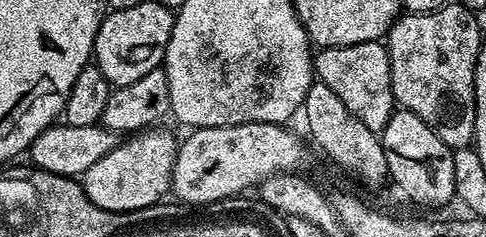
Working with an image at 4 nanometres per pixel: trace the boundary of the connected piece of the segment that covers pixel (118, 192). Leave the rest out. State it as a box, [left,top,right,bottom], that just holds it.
[80,130,179,212]

